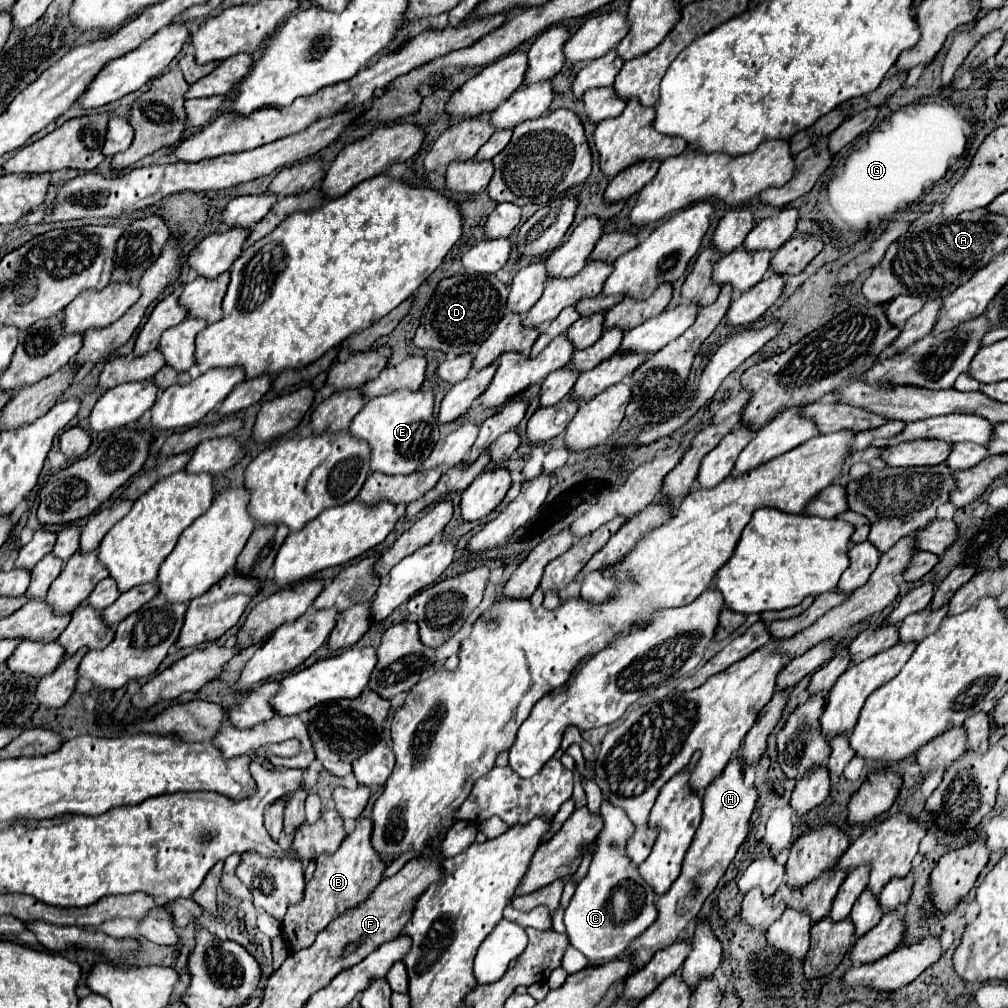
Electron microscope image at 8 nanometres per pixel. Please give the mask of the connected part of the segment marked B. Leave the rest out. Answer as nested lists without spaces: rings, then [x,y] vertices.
[[[359,816],[355,820],[355,830],[345,836],[341,846],[333,854],[323,852],[317,858],[315,876],[311,878],[311,882],[305,884],[303,900],[289,906],[283,918],[283,938],[293,952],[309,948],[315,942],[315,936],[323,928],[327,928],[327,924],[335,920],[335,916],[341,916],[347,908],[351,908],[351,904],[359,904],[359,900],[365,900],[381,882],[381,874],[387,864],[373,848],[371,832],[373,820],[369,816]]]

